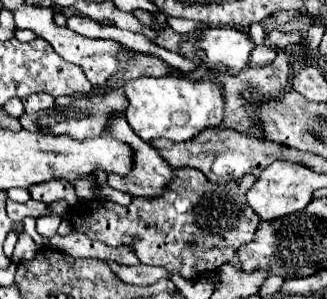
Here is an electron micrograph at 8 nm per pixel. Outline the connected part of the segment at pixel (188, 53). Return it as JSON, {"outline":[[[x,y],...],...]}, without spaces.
{"outline":[[[204,29],[196,31],[204,35],[204,41],[198,45],[184,43],[182,45],[182,55],[184,57],[194,57],[196,49],[204,49],[206,57],[202,63],[206,63],[210,69],[220,63],[224,65],[230,73],[242,71],[250,63],[250,51],[254,49],[254,41],[250,41],[244,33],[234,31],[234,29]]]}

